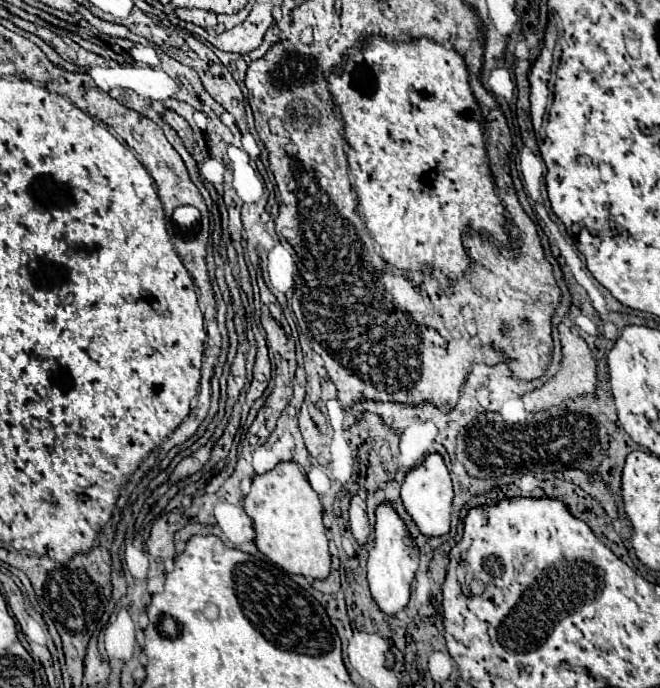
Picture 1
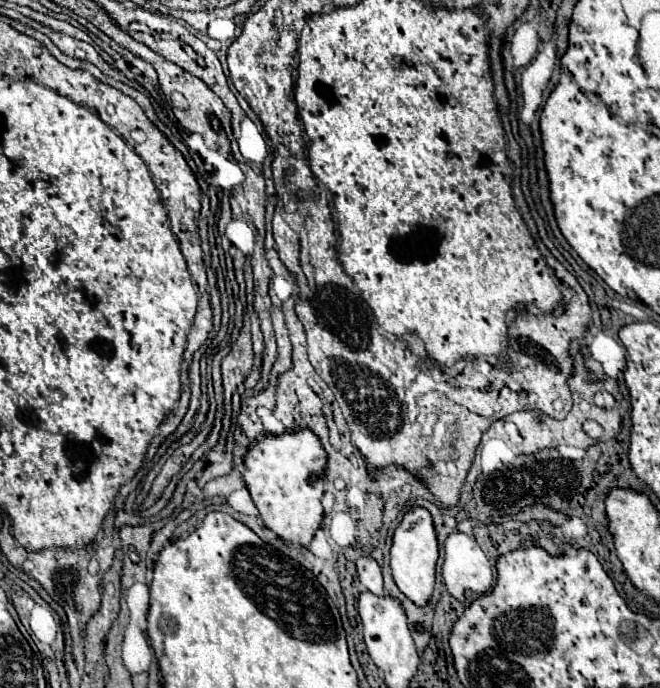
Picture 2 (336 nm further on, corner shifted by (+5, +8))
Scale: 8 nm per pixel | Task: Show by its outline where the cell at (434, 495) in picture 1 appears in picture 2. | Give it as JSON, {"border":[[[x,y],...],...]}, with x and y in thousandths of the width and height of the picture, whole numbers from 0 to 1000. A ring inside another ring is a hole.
{"border":[[[624,737],[621,743],[615,743],[615,749],[603,760],[597,781],[594,781],[591,821],[594,821],[594,836],[597,836],[600,850],[630,879],[645,879],[658,859],[658,833],[661,833],[664,801],[667,801],[664,798],[664,775],[661,775],[652,743],[642,737]]]}

